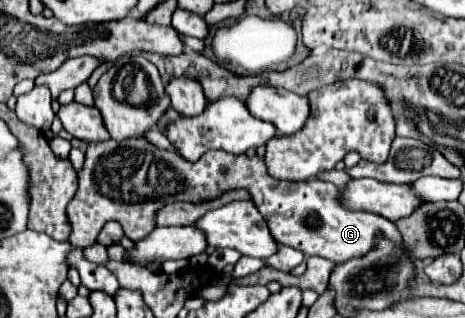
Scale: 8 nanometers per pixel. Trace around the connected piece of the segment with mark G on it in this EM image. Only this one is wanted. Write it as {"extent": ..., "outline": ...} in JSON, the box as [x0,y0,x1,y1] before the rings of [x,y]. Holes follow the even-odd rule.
{"extent":[67,137,401,263],"outline":[[[145,137],[143,139],[125,139],[121,143],[115,143],[113,139],[103,141],[103,143],[89,143],[85,149],[85,165],[77,173],[79,179],[79,189],[71,203],[67,205],[67,219],[71,223],[71,235],[69,243],[73,247],[85,249],[93,243],[97,243],[97,235],[103,229],[107,221],[117,221],[123,227],[123,235],[131,241],[145,239],[157,225],[155,225],[155,211],[159,207],[165,207],[167,203],[175,201],[191,201],[191,203],[201,203],[201,201],[211,201],[219,199],[223,193],[233,191],[233,189],[245,189],[249,191],[255,207],[259,207],[259,213],[269,221],[269,229],[273,237],[281,245],[289,245],[295,249],[305,251],[307,255],[319,255],[325,257],[333,263],[343,263],[351,257],[361,257],[365,255],[373,243],[375,243],[375,233],[383,231],[383,235],[395,243],[401,241],[401,235],[389,219],[383,219],[381,215],[369,213],[369,211],[351,211],[343,205],[341,201],[341,191],[327,181],[311,179],[311,181],[277,181],[267,173],[265,159],[255,155],[253,159],[247,155],[231,155],[227,151],[207,151],[203,159],[191,163],[177,155],[175,151],[163,151],[149,143]],[[129,175],[145,175],[145,195],[135,193],[135,189],[129,183]]]}

